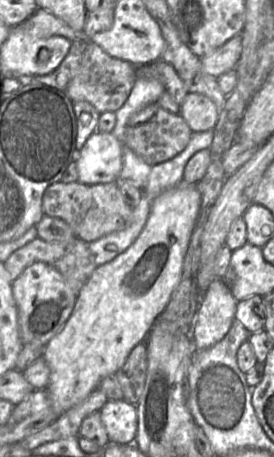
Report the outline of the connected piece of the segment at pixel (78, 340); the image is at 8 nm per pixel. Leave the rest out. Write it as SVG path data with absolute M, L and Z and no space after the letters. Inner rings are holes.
M183 182L161 193L153 201L147 222L137 240L115 259L98 266L81 288L70 317L45 345L42 354L50 369L46 390L57 416L86 399L104 377L115 374L124 365L131 350L146 339L180 282L183 260L200 207L201 194L196 184Z

